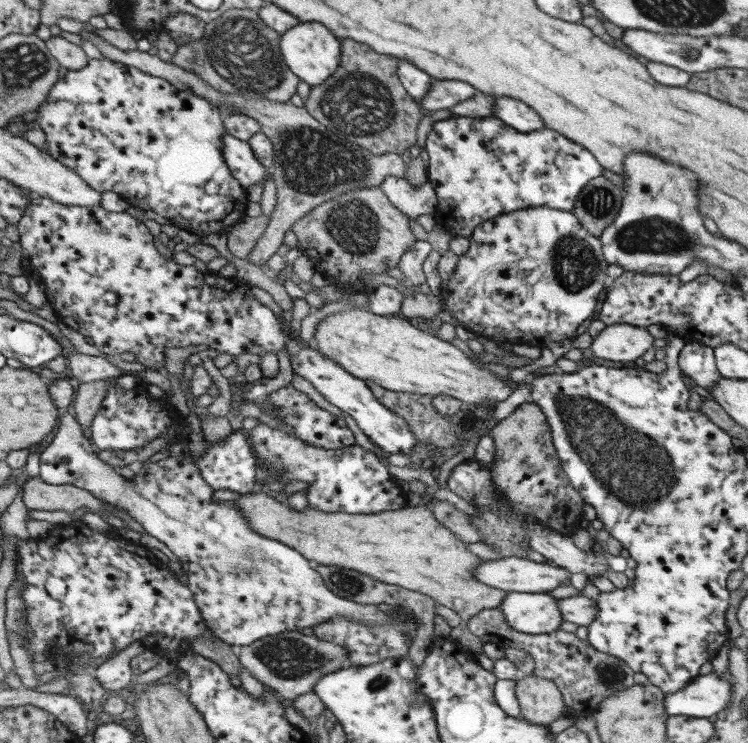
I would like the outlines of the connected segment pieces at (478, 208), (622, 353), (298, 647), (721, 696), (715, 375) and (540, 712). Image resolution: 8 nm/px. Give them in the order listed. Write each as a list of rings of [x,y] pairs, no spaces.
[[[451,116],[436,121],[427,134],[425,150],[430,155],[427,182],[432,185],[441,203],[441,207],[433,212],[435,224],[441,224],[458,237],[469,237],[486,220],[523,208],[546,205],[556,210],[572,211],[582,188],[605,171],[586,148],[558,131],[548,127],[530,132],[517,131],[494,116]]]
[[[611,324],[593,337],[589,348],[594,352],[594,361],[610,360],[617,364],[632,365],[652,348],[654,340],[646,328]]]
[[[299,631],[279,632],[274,636],[260,638],[248,646],[233,646],[241,666],[248,669],[262,684],[270,686],[276,694],[291,703],[297,696],[313,692],[313,686],[326,673],[352,666],[347,648],[330,641],[320,641],[304,636]]]
[[[729,642],[725,643],[719,649],[717,656],[715,656],[714,669],[712,673],[707,675],[698,675],[690,684],[686,687],[681,688],[679,691],[673,693],[666,693],[664,697],[665,711],[669,716],[688,716],[696,718],[709,719],[711,716],[715,716],[721,710],[724,710],[726,706],[730,704],[732,700],[732,689],[731,684],[720,677],[721,672],[727,672],[727,656],[729,651]]]
[[[688,341],[678,354],[678,366],[686,377],[711,393],[722,376],[715,362],[713,348],[702,343]]]
[[[534,674],[520,677],[516,681],[515,695],[521,716],[532,724],[549,726],[567,711],[562,693],[548,678]]]

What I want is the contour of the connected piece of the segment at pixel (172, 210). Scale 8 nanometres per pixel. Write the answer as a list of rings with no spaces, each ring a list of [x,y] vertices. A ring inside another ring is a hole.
[[[106,58],[89,59],[82,70],[61,76],[37,108],[37,124],[46,134],[47,154],[54,160],[73,170],[96,192],[116,192],[136,208],[153,210],[199,237],[230,232],[243,219],[250,201],[222,155],[223,134],[228,133],[223,116],[218,106],[177,89],[165,78]],[[212,180],[218,184],[218,194],[206,192],[206,184]]]

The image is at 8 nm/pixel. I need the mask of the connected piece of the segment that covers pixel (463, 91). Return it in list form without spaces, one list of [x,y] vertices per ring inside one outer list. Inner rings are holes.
[[[458,80],[432,81],[430,90],[421,100],[421,106],[425,113],[450,108],[463,100],[468,100],[477,91],[471,84],[464,84]]]

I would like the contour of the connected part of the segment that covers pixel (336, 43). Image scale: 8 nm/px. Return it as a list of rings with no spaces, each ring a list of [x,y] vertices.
[[[299,23],[290,27],[281,36],[279,47],[287,67],[311,87],[322,84],[336,72],[341,61],[341,41],[325,25],[320,23]]]

